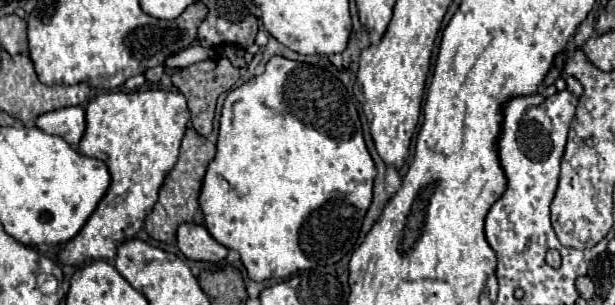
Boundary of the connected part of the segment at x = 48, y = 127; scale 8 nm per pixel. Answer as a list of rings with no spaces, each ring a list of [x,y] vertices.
[[[61,108],[47,114],[41,114],[35,120],[35,126],[47,134],[61,136],[67,144],[77,148],[85,132],[85,110],[83,108]]]

